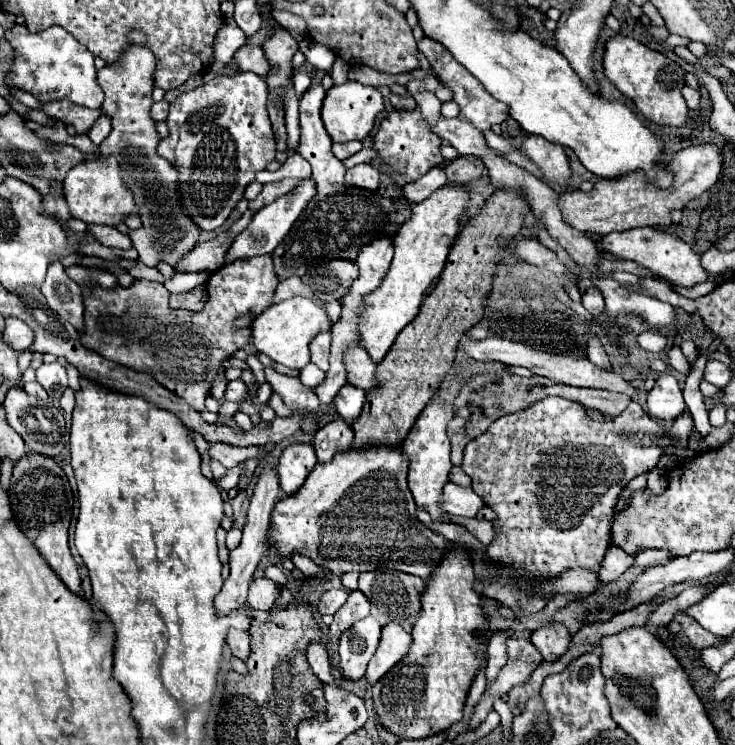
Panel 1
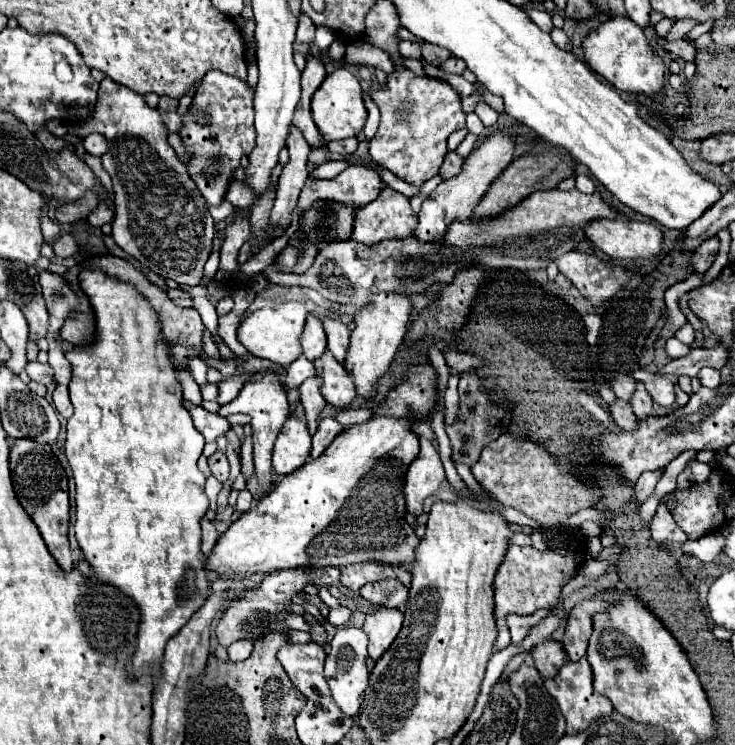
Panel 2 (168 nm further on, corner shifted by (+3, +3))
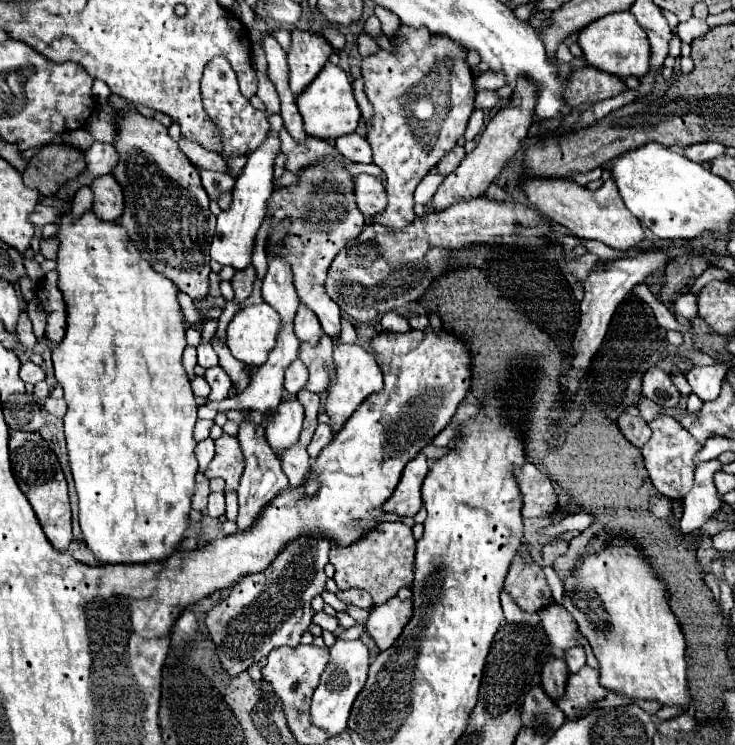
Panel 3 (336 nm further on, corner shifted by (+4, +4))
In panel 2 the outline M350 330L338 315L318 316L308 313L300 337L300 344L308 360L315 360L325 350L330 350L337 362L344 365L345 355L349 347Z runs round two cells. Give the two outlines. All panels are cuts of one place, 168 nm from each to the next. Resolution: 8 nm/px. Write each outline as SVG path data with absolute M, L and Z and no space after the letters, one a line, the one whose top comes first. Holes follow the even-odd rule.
M308 313L303 327L303 333L300 337L300 344L303 352L308 360L315 360L327 350L327 335L323 328L323 323L318 315L315 313Z
M338 315L319 316L327 335L327 348L333 353L337 362L344 365L345 355L349 347L350 330L347 328Z

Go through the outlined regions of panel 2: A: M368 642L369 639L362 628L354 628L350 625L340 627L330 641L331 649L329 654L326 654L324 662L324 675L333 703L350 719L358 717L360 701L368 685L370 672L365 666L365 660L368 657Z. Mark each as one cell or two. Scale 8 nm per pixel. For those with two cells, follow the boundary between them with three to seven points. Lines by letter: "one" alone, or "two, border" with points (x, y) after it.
A: one

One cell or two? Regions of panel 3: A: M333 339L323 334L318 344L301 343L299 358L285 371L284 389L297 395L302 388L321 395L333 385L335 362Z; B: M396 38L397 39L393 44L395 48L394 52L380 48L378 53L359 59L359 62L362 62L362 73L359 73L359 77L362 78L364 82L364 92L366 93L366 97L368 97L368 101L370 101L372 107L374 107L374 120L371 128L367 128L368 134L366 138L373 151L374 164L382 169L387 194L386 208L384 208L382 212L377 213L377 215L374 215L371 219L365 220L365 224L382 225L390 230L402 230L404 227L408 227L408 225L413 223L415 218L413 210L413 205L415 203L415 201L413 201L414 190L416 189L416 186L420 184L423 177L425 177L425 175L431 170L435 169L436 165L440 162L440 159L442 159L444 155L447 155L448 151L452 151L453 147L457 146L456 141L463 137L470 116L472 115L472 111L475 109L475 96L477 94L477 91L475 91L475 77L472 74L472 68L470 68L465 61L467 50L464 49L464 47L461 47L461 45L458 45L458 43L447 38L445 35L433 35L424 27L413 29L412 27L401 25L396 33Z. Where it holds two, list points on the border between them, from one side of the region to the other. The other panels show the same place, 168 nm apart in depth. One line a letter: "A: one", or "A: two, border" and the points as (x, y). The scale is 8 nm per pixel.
A: two, border (298, 358), (304, 363), (308, 371), (305, 387)
B: one

